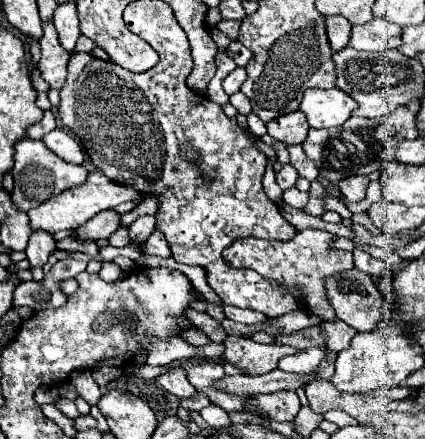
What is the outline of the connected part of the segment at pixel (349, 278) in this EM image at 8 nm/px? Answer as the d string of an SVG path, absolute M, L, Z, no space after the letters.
M357 268L345 270L345 274L337 274L337 278L327 278L325 292L329 294L335 316L357 332L375 330L383 318L385 302L381 292L373 286L373 276Z

